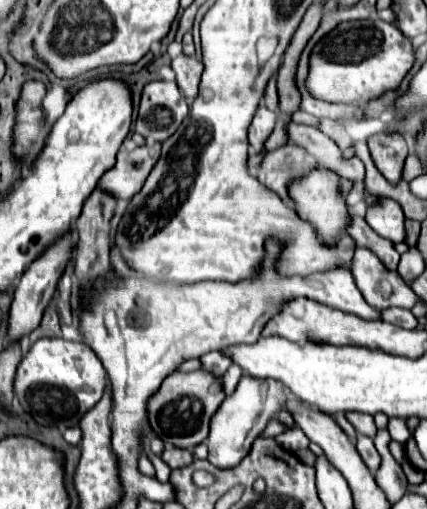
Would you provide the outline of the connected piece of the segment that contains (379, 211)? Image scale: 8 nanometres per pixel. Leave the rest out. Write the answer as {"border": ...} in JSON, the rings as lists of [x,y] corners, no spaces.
{"border":[[[380,198],[380,202],[374,202],[374,206],[368,206],[366,222],[370,228],[388,240],[404,240],[406,228],[404,228],[404,212],[402,206],[390,198]]]}

